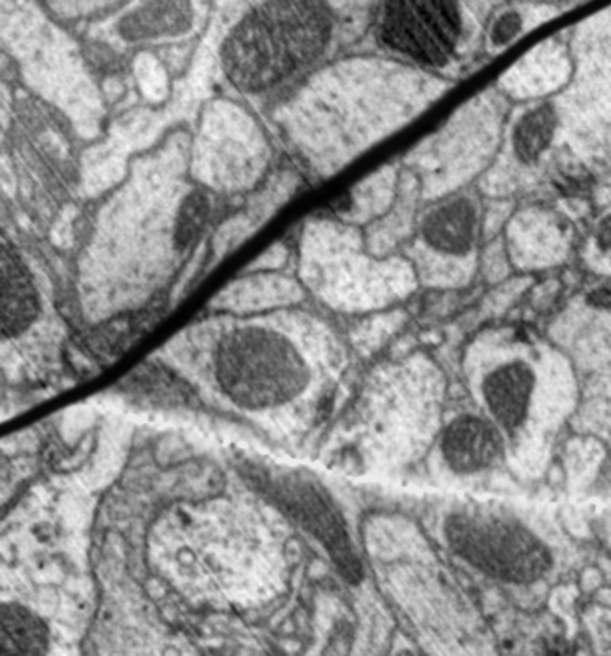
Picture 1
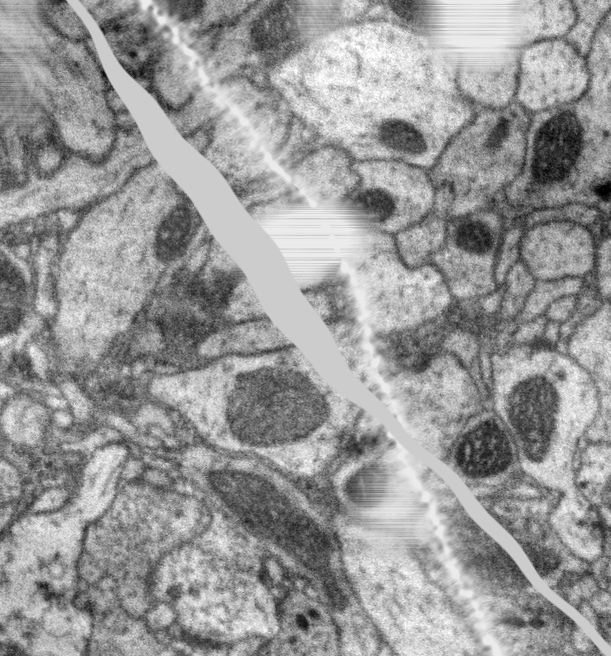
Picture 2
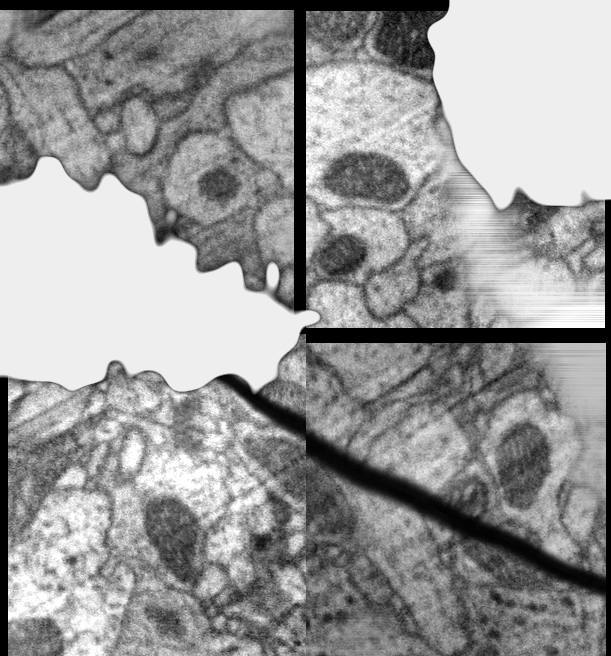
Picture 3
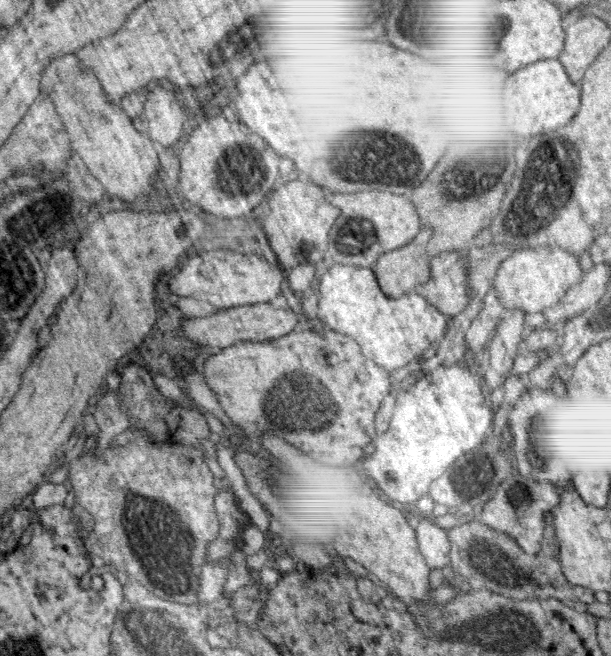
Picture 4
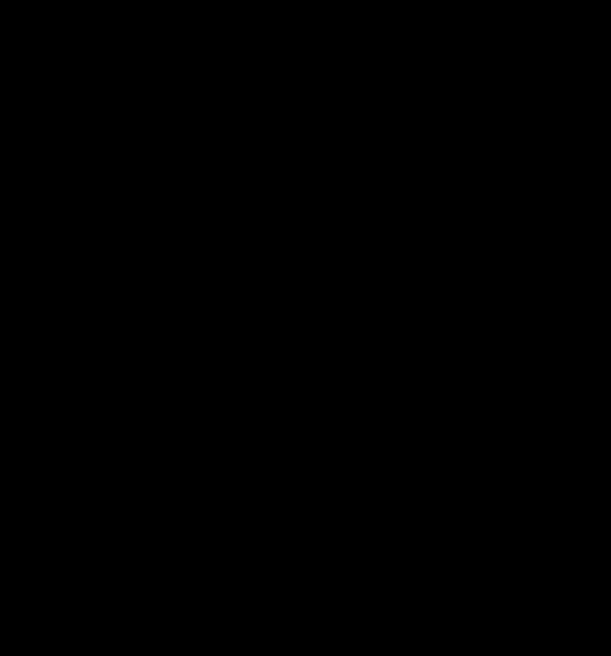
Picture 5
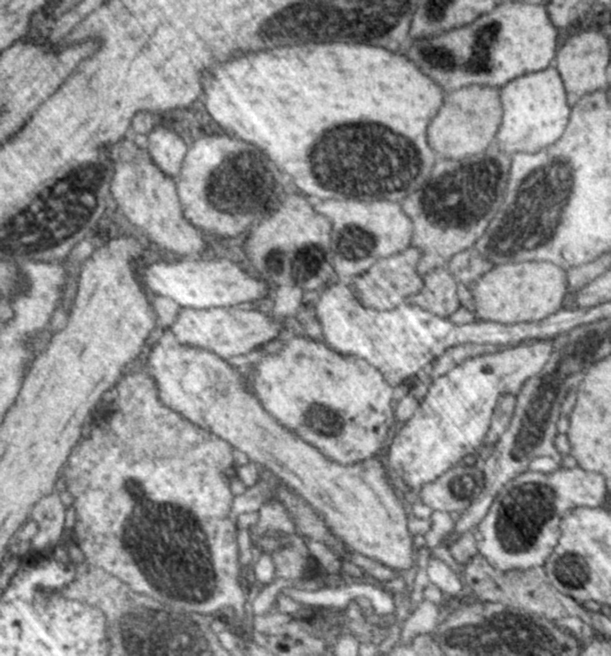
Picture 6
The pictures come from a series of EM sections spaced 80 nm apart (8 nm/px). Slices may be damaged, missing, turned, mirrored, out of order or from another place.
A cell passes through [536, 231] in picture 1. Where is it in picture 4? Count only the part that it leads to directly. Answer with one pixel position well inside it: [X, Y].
[533, 280]

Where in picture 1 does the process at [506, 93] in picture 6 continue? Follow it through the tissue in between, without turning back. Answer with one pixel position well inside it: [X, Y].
[535, 62]

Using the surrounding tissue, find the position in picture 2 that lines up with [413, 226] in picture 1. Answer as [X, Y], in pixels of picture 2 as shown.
[447, 228]

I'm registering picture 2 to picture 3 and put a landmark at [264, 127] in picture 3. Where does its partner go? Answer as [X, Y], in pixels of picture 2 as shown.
[297, 84]

